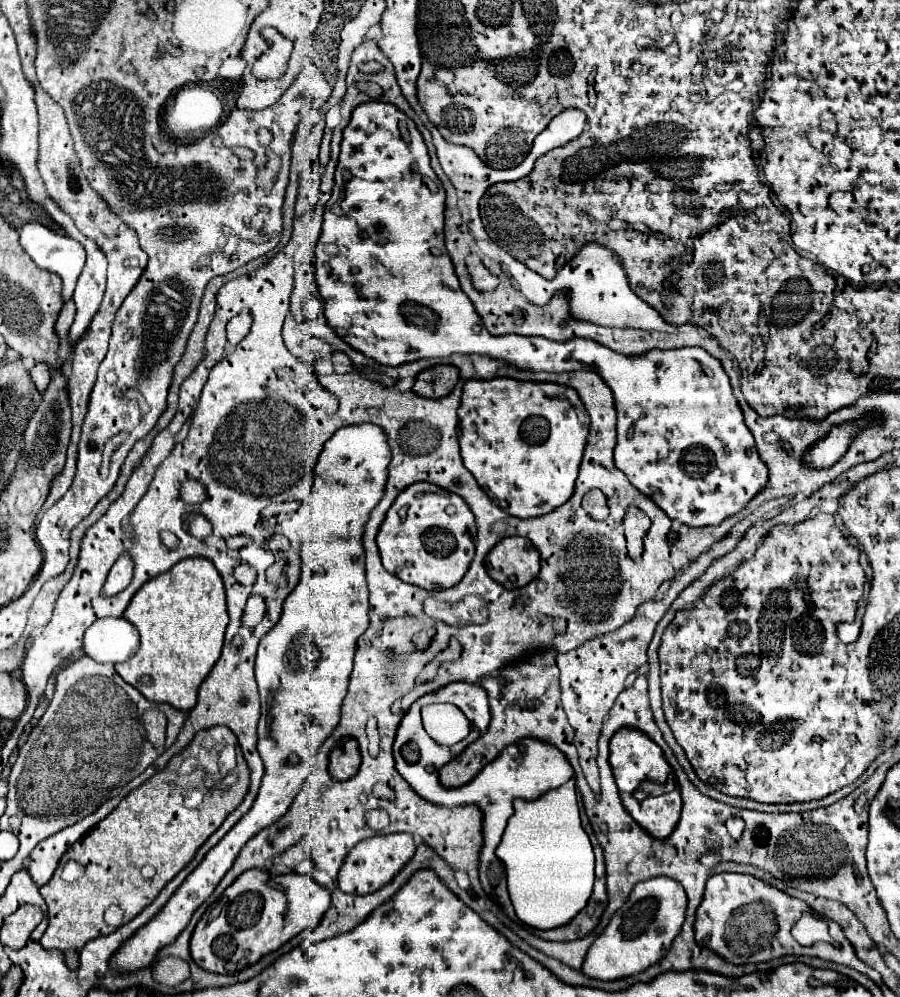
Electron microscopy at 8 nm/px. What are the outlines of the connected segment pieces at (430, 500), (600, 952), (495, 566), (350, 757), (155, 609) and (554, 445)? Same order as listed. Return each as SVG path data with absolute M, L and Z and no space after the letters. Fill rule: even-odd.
M414 483L406 487L388 509L386 519L376 535L384 569L400 577L404 583L418 585L426 591L440 591L454 587L464 577L464 573L468 571L474 559L474 551L476 551L474 541L476 541L476 523L470 507L464 503L460 495L446 491L434 483Z
M654 877L638 883L628 901L614 913L602 935L588 949L582 965L584 975L596 979L622 979L636 975L654 965L670 949L674 937L680 933L684 923L688 897L684 887L670 877Z
M504 537L486 557L488 573L506 589L520 589L540 571L540 553L526 537Z
M348 739L342 747L334 749L330 753L330 775L336 781L346 781L350 777L354 777L360 769L360 751L358 751L358 743L354 739Z
M204 557L182 559L164 575L150 579L132 597L124 619L136 625L140 649L132 659L116 665L118 675L134 687L136 677L150 675L152 685L138 685L148 701L190 711L196 705L200 683L220 657L228 625L226 591L212 561Z
M494 377L488 381L468 379L462 389L458 419L462 461L490 499L500 505L500 509L514 517L526 519L546 515L570 499L590 425L584 403L572 387L558 383L518 381L510 377Z

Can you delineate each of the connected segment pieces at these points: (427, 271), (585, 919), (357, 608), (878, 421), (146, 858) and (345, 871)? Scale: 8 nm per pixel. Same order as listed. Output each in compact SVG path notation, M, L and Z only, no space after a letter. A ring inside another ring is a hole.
M368 101L352 111L352 119L344 127L332 197L324 213L322 235L316 247L316 279L324 299L324 317L334 333L356 351L392 367L428 357L476 353L504 359L514 367L530 371L596 371L612 389L616 401L616 467L672 521L690 527L720 525L742 511L768 485L768 465L760 461L754 437L744 425L744 413L732 395L728 375L706 349L650 349L640 357L628 357L590 339L548 341L516 333L494 337L484 329L480 315L460 289L444 247L444 187L430 169L430 157L414 121L392 103Z
M582 811L582 827L588 833L588 837L592 841L592 847L594 847L594 853L596 853L596 883L594 883L594 893L592 893L588 905L584 907L584 913L580 913L578 917L574 917L568 925L556 927L552 931L544 931L544 933L540 931L538 933L542 939L548 939L548 941L576 941L580 937L586 937L598 925L598 921L600 921L600 917L602 917L602 913L606 909L606 903L608 903L604 853L602 853L602 847L600 847L598 839L596 839L596 835L594 835L590 819L588 819L588 815L584 811Z
M362 423L362 425L350 425L338 429L324 445L318 463L314 467L314 483L312 483L312 519L308 521L308 527L304 529L302 535L302 579L298 587L286 597L284 601L284 611L280 621L276 623L274 629L270 629L258 647L258 657L256 657L256 681L262 697L262 715L258 723L258 753L264 761L264 777L262 785L258 791L258 797L252 805L252 809L224 835L224 839L210 849L210 853L202 859L202 863L186 877L186 881L178 887L178 891L168 899L164 909L148 921L148 925L142 925L136 935L128 937L128 941L122 943L122 947L112 955L110 967L116 973L136 973L140 969L152 967L156 953L164 947L176 941L176 937L186 929L188 921L192 919L192 913L212 895L220 879L228 873L232 867L236 855L248 843L256 833L262 829L270 827L276 823L292 805L294 797L298 795L304 779L308 777L314 761L314 753L318 753L320 745L328 739L328 735L334 731L334 727L340 721L340 707L346 695L348 687L348 677L352 671L352 659L356 651L356 639L368 629L368 587L364 579L364 547L362 547L362 533L364 525L370 517L370 511L378 505L378 501L384 495L384 485L388 479L388 465L392 459L392 451L388 445L388 435L384 429L372 423ZM268 711L296 711L294 715L298 717L298 711L302 711L302 735L292 729L290 725L296 725L292 721L286 721L284 713L278 717L278 713L268 715ZM290 755L298 755L296 765L288 765Z
M864 413L864 417L858 417L856 421L844 421L840 425L834 425L816 445L812 445L804 457L802 465L806 469L826 469L832 467L836 461L844 457L848 451L848 445L856 437L856 433L872 427L872 425L882 425L884 417L882 413Z
M190 747L174 755L162 771L128 793L106 819L102 819L86 837L76 841L64 853L62 863L66 859L76 859L84 865L86 873L82 879L66 883L60 879L62 869L56 869L52 879L40 887L50 917L48 929L42 935L40 943L44 949L62 951L70 969L78 969L78 955L84 943L114 931L114 927L104 921L104 911L110 905L118 905L124 911L124 923L134 919L146 905L152 903L162 887L180 869L184 869L186 863L192 861L198 847L242 803L246 789L238 791L238 787L228 787L214 791L212 787L204 785L204 777L200 775L200 771L188 777L180 777L178 769L190 755ZM188 787L200 789L204 793L204 801L194 809L184 807L184 793ZM146 865L156 869L156 875L152 879L142 877L142 867Z
M392 833L392 835L374 835L360 841L344 859L338 871L338 887L344 893L368 895L382 889L414 855L416 845L410 833Z

